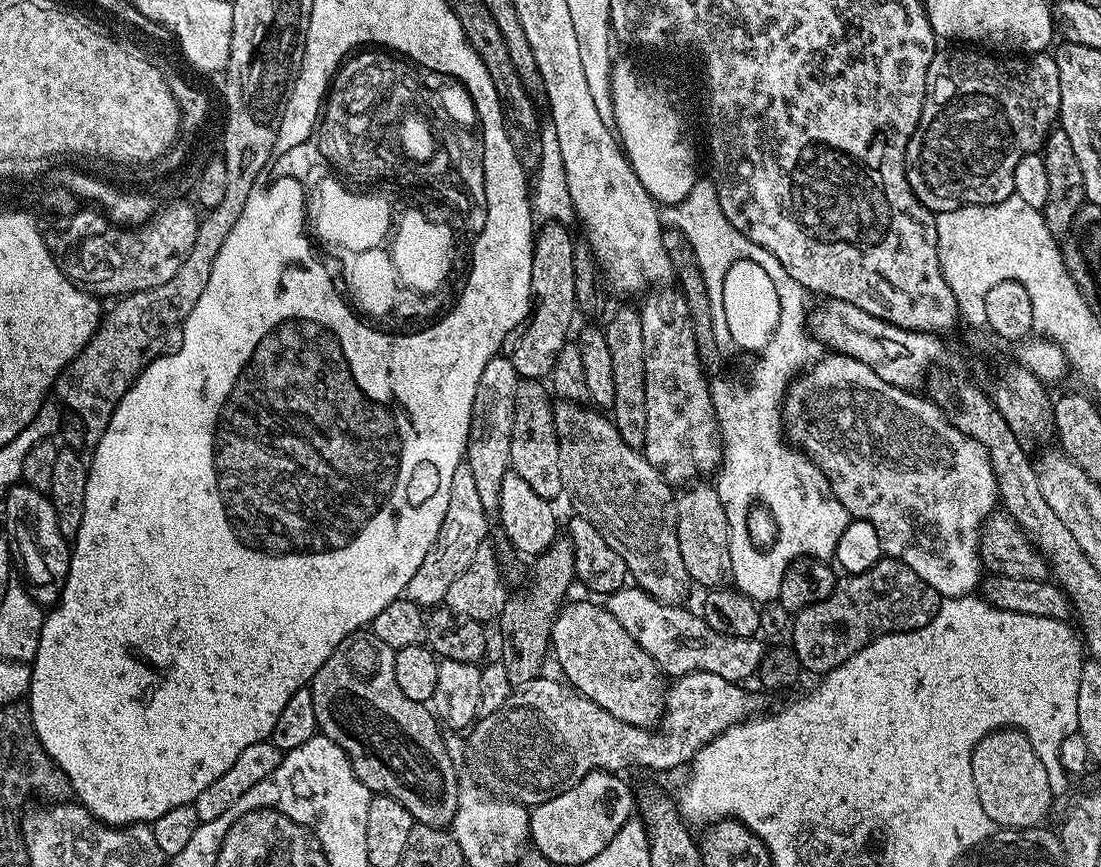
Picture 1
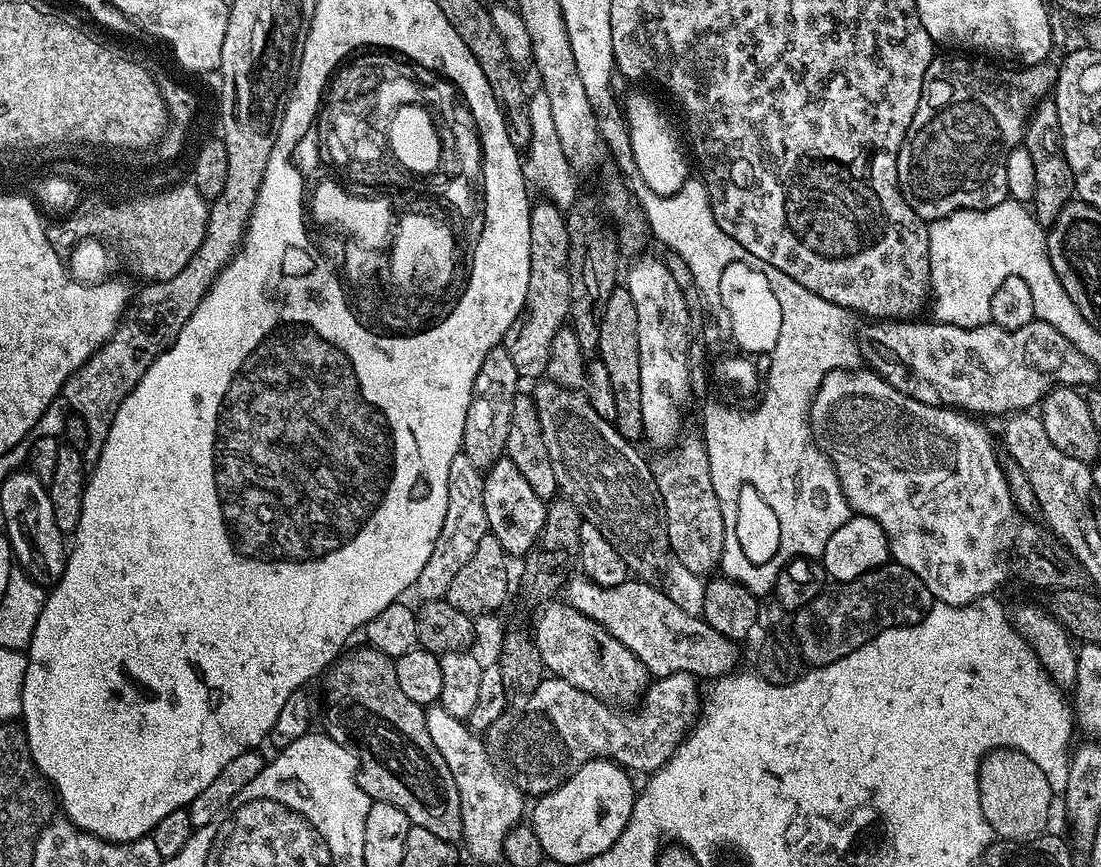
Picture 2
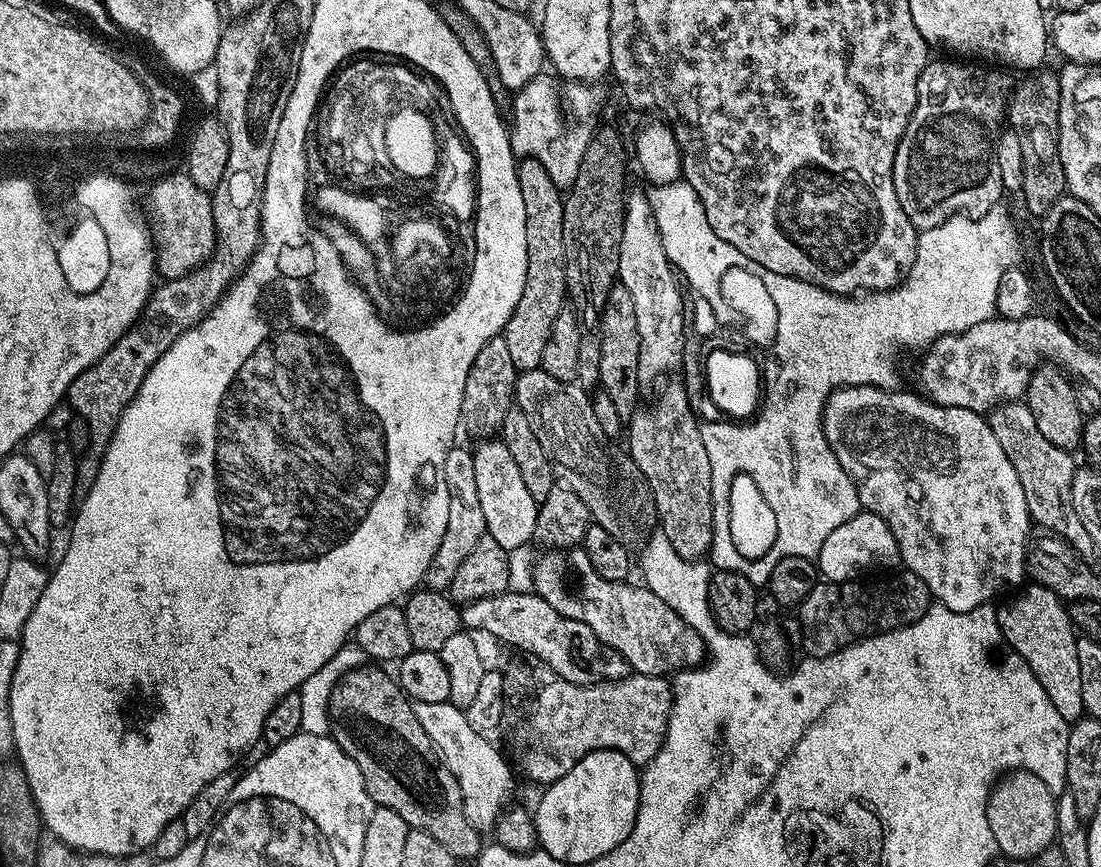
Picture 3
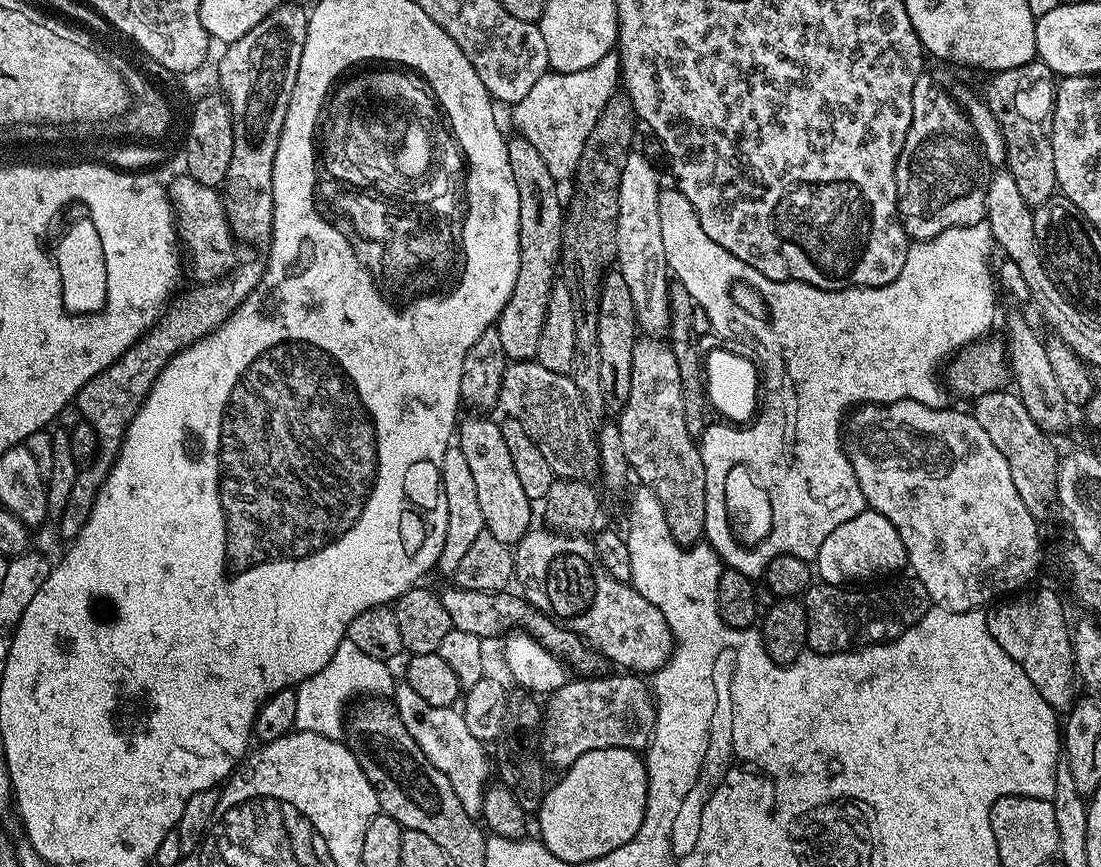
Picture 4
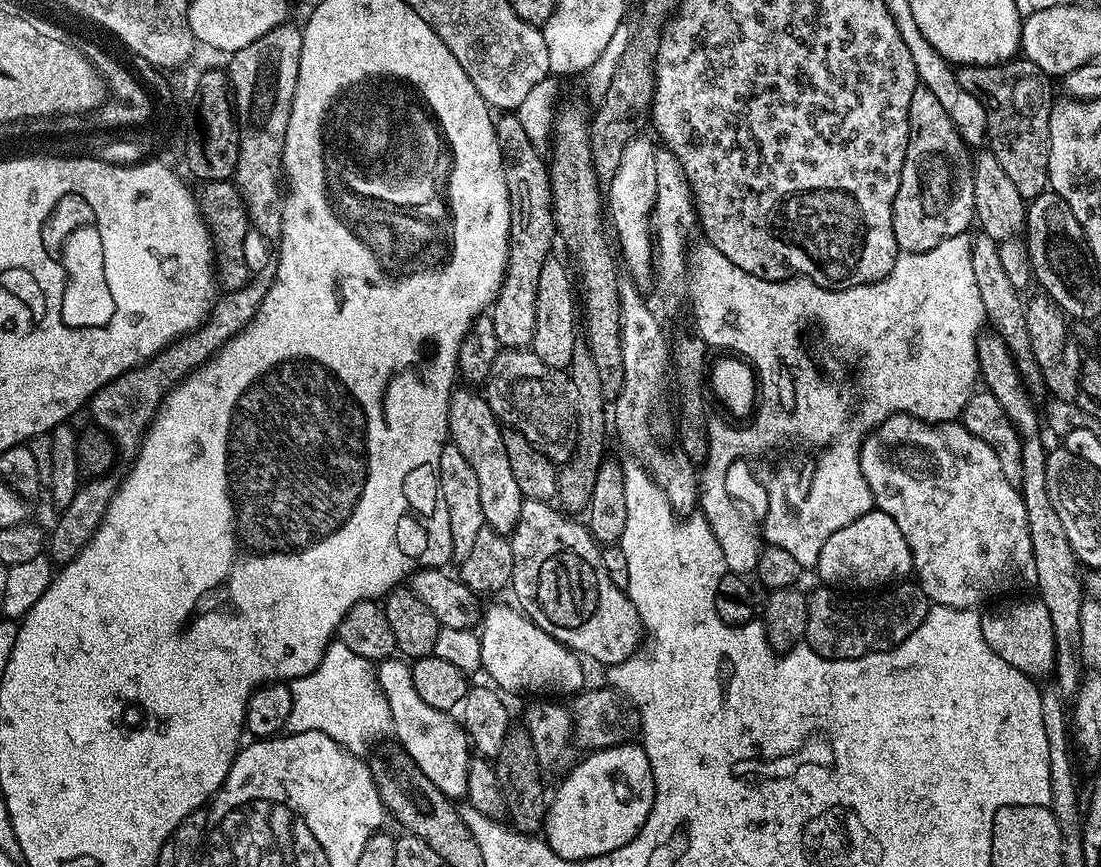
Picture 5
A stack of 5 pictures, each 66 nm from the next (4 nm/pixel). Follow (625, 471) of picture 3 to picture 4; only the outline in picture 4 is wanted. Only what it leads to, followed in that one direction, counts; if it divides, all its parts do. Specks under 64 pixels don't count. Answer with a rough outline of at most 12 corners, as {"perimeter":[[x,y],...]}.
{"perimeter":[[509,363],[499,411],[558,478],[597,471],[594,423],[571,375]]}

